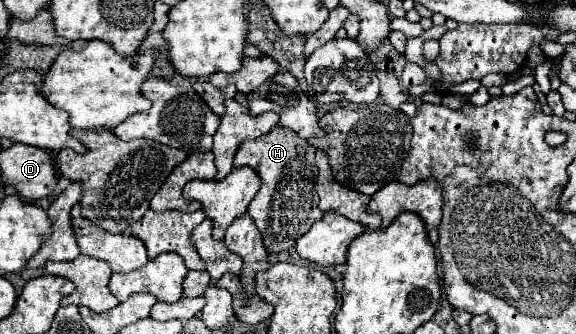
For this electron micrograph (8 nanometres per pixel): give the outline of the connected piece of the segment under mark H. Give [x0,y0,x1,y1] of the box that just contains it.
[235,126,323,254]

